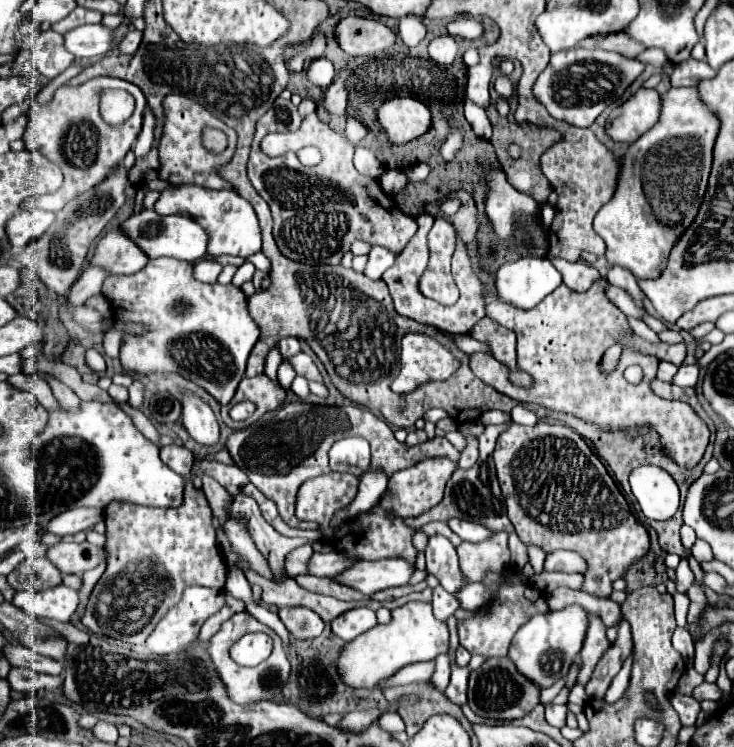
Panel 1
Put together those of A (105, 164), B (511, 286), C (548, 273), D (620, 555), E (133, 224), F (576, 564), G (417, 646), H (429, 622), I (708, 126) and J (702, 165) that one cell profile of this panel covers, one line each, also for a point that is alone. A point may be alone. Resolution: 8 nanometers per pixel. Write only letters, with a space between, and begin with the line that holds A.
A
B C
D
E
F
G H
I J

